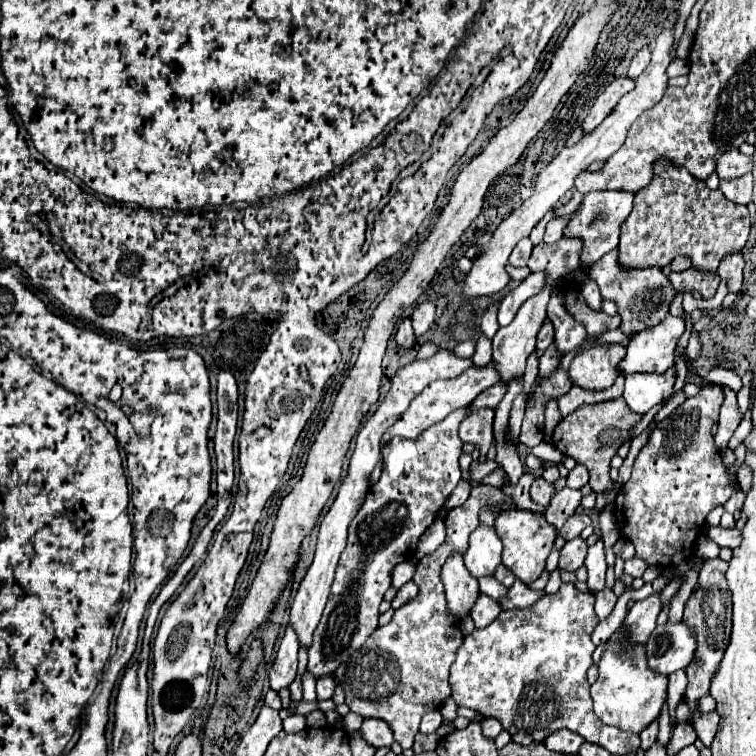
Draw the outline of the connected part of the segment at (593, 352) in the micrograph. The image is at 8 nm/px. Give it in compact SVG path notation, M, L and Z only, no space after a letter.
M618 343L594 345L580 351L570 363L570 379L582 389L608 389L618 377L618 365L626 357L626 347Z

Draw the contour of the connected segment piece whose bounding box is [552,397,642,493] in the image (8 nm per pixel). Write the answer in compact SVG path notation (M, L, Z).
M622 397L612 399L612 401L602 401L594 405L582 405L578 407L572 415L564 417L554 433L552 433L552 443L554 447L572 457L576 463L582 463L590 471L590 487L594 493L602 493L608 489L618 489L618 485L612 485L610 481L610 459L616 455L618 447L622 443L632 441L632 427L642 419L640 413L630 413L626 409L626 401Z

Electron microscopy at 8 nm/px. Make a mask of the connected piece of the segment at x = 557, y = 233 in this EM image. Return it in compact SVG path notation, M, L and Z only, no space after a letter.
M574 213L572 215L564 215L564 217L554 217L548 221L548 227L546 227L546 233L544 233L544 241L546 243L556 243L564 237L564 229L568 227L568 223L572 221Z

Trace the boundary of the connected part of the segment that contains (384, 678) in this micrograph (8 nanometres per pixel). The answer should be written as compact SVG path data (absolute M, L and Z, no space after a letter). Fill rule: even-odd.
M484 483L472 487L470 497L460 507L454 507L444 519L448 529L446 541L432 555L422 557L416 565L412 581L420 589L418 597L402 605L388 625L378 627L362 645L362 649L358 649L350 657L350 661L342 663L334 675L346 691L346 705L350 707L350 711L362 717L376 717L386 721L394 733L394 739L404 749L412 747L420 719L428 711L440 709L440 705L450 697L448 669L456 657L456 649L462 643L458 621L446 615L440 569L450 553L466 553L470 533L478 527L482 507L494 507L494 511L498 511L502 505L508 505L512 509L516 507L514 499L500 487Z

